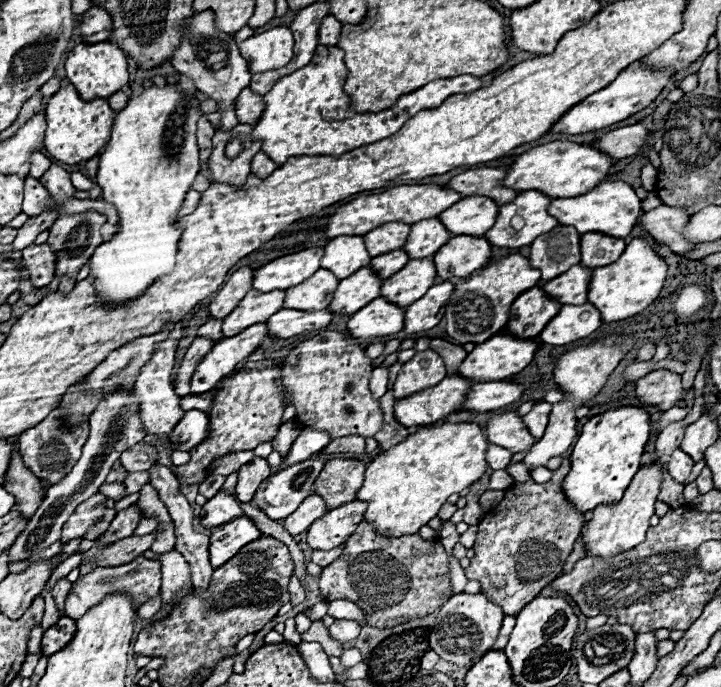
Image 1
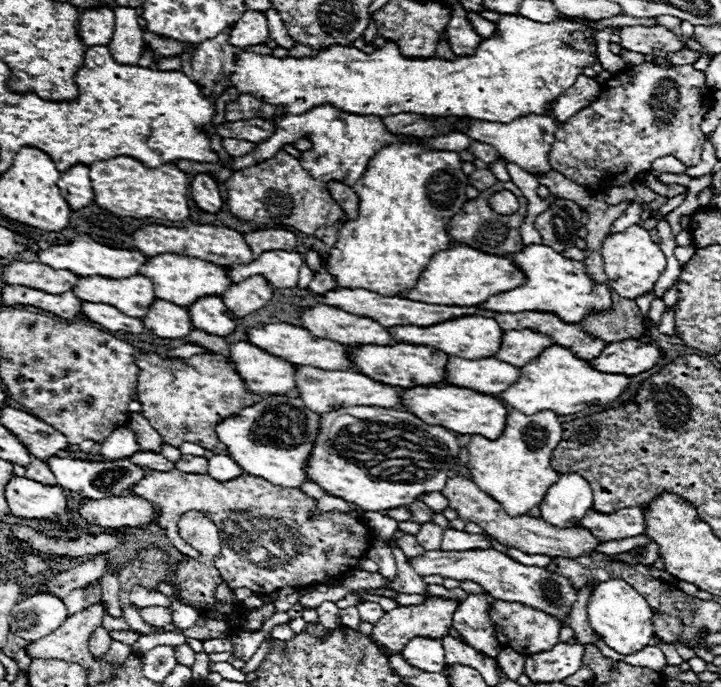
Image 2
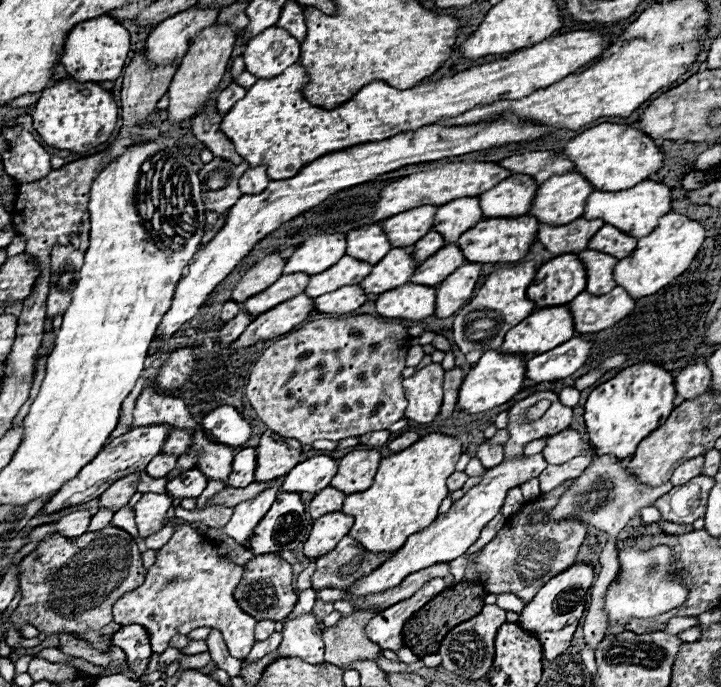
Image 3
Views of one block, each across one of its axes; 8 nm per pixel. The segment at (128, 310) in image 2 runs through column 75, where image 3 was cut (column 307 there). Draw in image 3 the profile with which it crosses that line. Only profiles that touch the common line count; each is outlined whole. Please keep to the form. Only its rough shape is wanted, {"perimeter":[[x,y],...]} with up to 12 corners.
{"perimeter":[[344,256],[310,278],[306,294],[318,298],[360,284],[372,264]]}

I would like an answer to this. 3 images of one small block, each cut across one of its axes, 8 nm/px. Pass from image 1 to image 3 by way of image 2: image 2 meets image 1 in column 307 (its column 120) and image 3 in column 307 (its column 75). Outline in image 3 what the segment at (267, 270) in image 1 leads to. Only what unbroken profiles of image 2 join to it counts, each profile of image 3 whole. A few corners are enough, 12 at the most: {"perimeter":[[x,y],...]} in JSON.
{"perimeter":[[346,234],[310,236],[284,274],[320,274],[346,254]]}

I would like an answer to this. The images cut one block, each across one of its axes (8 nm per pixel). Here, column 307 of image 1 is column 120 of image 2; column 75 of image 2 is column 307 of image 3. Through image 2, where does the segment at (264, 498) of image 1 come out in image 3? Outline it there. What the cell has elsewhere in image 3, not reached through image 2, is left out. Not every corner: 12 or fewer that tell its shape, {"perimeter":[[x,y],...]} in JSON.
{"perimeter":[[312,456],[280,490],[316,494],[338,472],[336,458]]}

